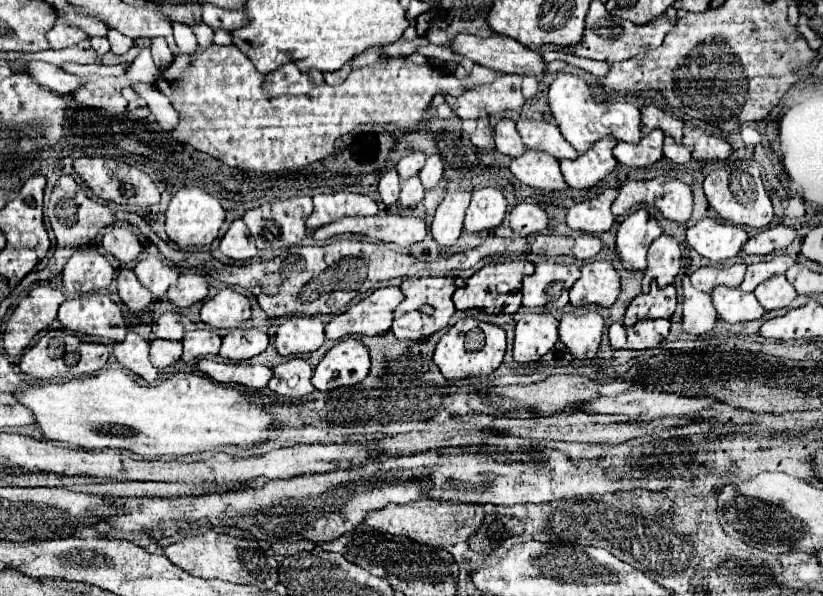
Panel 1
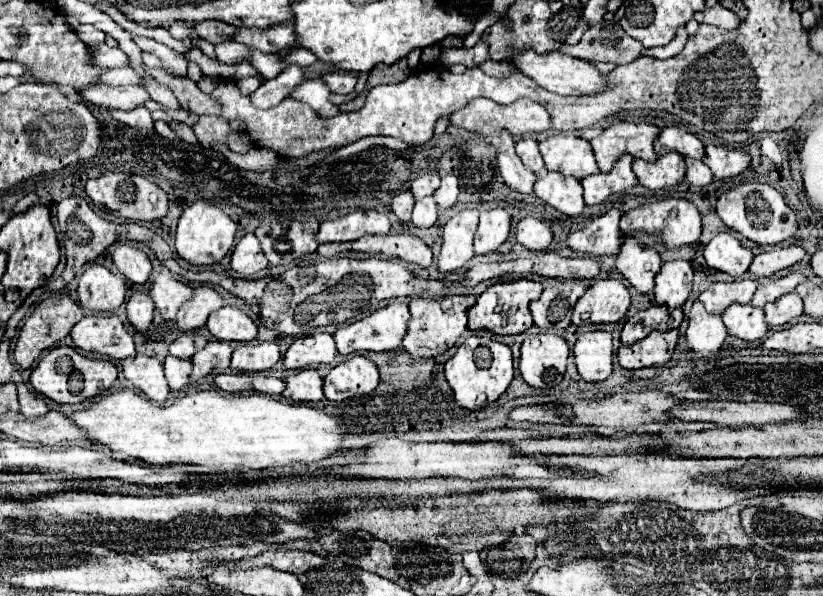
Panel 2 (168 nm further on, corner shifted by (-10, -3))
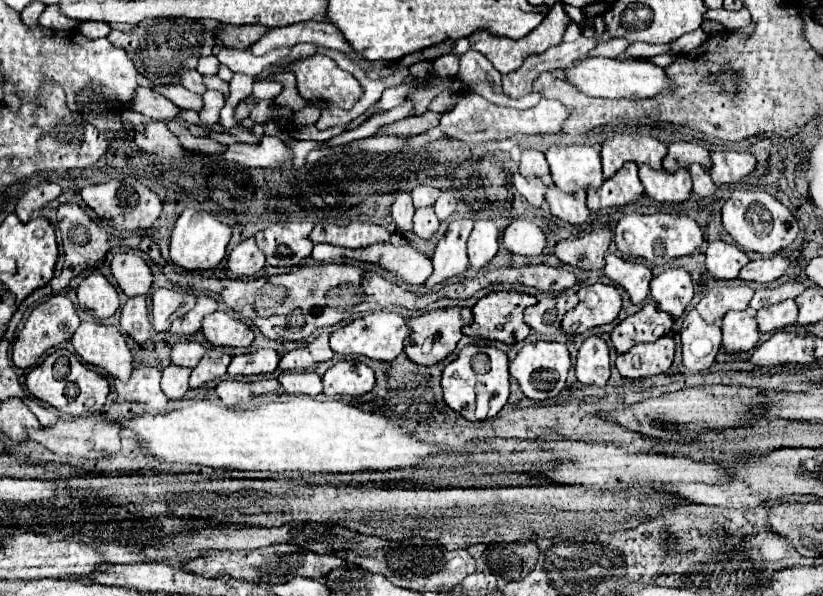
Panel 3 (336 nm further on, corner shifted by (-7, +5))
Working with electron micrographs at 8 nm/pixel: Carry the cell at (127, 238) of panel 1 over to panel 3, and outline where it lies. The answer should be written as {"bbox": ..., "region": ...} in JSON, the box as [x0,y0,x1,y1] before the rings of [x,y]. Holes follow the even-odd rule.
{"bbox":[110,252,152,298],"region":[[[124,252],[116,254],[110,264],[112,276],[116,278],[120,290],[132,298],[132,296],[146,296],[152,286],[152,272],[148,264],[136,254],[136,252]]]}

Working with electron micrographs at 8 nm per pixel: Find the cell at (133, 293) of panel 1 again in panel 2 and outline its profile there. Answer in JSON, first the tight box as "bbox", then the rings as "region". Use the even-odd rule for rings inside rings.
{"bbox":[127,290,155,332],"region":[[[135,290],[127,300],[127,318],[137,332],[145,332],[151,326],[155,302],[145,290]]]}

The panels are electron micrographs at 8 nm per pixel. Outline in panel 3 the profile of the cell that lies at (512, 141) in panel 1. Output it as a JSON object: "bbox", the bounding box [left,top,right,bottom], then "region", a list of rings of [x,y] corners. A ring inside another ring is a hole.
{"bbox":[520,150,548,178],"region":[[[524,150],[522,160],[520,160],[520,174],[524,178],[542,178],[548,176],[548,162],[542,152],[538,150]]]}

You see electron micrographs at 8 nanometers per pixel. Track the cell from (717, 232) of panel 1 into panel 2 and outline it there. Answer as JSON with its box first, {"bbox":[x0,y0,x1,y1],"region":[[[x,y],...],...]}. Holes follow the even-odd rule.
{"bbox":[703,232,753,278],"region":[[[727,232],[715,234],[713,240],[703,248],[703,256],[705,256],[709,268],[727,272],[733,278],[747,272],[747,268],[753,260],[751,248],[743,246],[737,238],[733,238]]]}

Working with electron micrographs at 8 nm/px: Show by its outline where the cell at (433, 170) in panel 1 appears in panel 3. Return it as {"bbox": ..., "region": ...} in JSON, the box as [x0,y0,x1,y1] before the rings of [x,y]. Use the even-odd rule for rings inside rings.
{"bbox":[434,190,456,220],"region":[[[442,190],[438,202],[434,204],[434,212],[440,216],[440,220],[448,220],[456,212],[456,200],[452,190]]]}

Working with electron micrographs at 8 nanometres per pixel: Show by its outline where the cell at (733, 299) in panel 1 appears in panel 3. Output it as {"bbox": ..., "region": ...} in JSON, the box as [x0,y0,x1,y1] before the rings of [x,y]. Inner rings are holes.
{"bbox":[722,310,760,354],"region":[[[748,310],[742,312],[728,312],[722,318],[722,346],[728,354],[748,352],[758,346],[760,332],[754,320],[754,314]]]}

